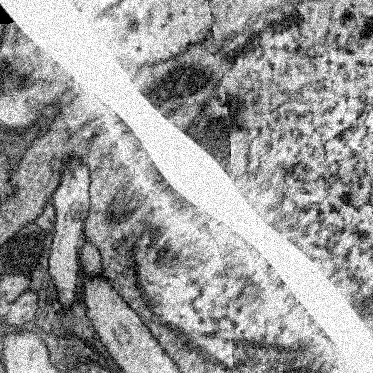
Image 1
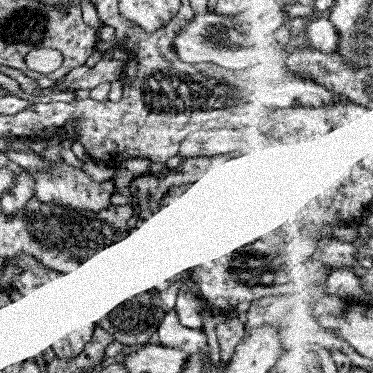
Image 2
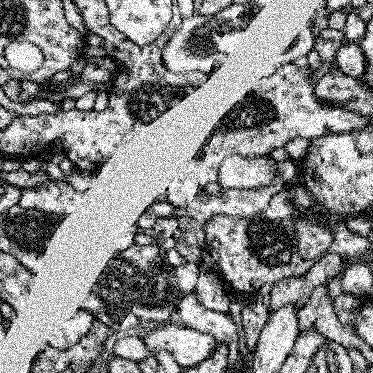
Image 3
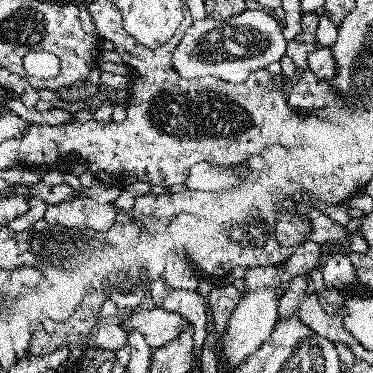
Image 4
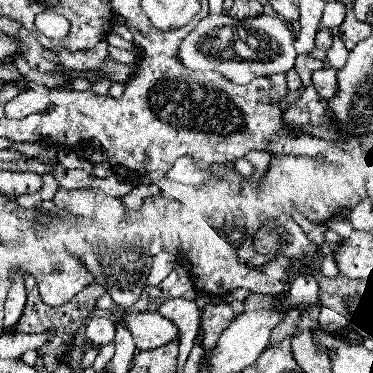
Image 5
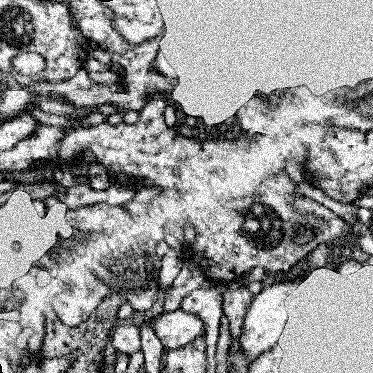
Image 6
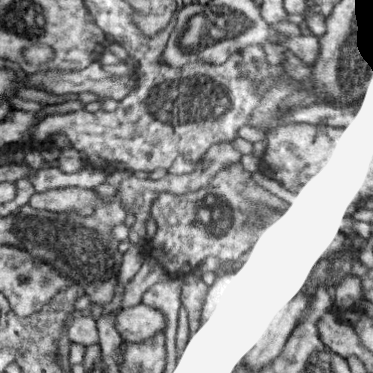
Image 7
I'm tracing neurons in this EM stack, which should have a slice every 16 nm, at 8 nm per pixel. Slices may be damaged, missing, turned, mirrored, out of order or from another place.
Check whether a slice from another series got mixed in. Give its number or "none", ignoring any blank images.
1

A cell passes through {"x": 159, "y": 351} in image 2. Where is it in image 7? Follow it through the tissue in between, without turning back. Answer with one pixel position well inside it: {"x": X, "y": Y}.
{"x": 138, "y": 323}

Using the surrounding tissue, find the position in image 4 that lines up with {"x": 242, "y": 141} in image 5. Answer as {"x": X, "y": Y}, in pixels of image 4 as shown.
{"x": 251, "y": 138}

